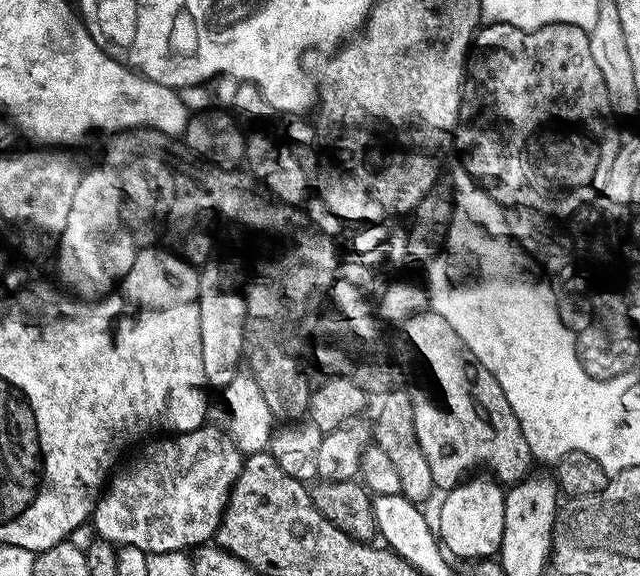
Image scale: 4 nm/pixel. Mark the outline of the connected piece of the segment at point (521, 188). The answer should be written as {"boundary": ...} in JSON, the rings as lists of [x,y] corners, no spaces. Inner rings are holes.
{"boundary":[[[502,21],[485,23],[478,28],[467,58],[465,84],[461,86],[461,110],[457,116],[455,149],[461,152],[460,164],[465,172],[473,176],[473,180],[491,199],[495,199],[498,205],[531,209],[546,218],[565,216],[568,218],[576,214],[577,210],[593,203],[593,200],[598,200],[601,189],[607,183],[607,171],[611,171],[611,163],[615,163],[615,155],[623,144],[623,137],[617,134],[616,123],[618,124],[613,108],[607,99],[607,83],[603,83],[603,74],[591,56],[591,43],[586,30],[574,25],[544,25],[538,29],[520,29]]]}

